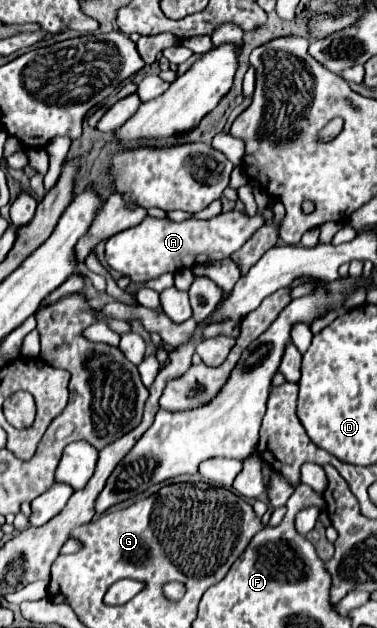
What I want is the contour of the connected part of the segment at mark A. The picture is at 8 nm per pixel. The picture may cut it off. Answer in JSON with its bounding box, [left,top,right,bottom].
[106,212,266,282]

